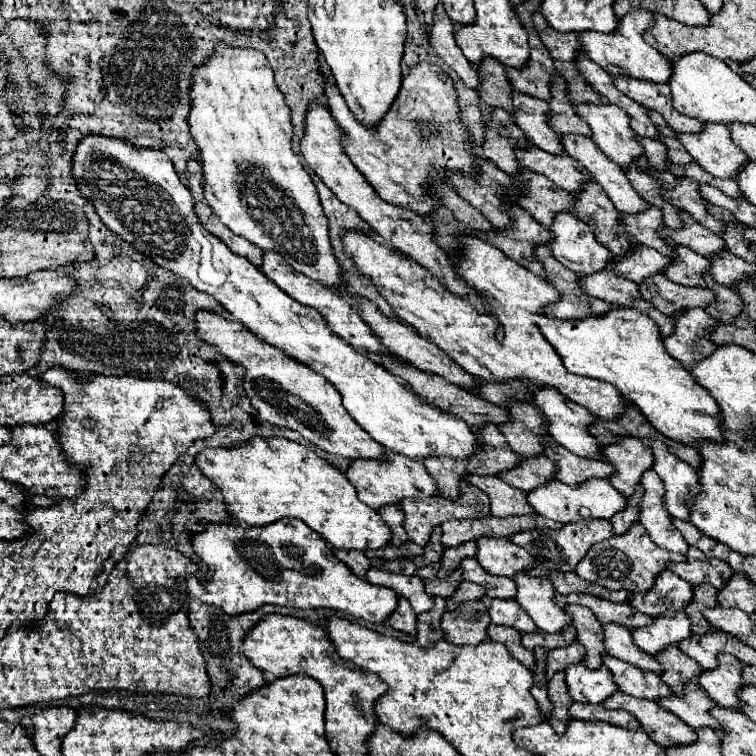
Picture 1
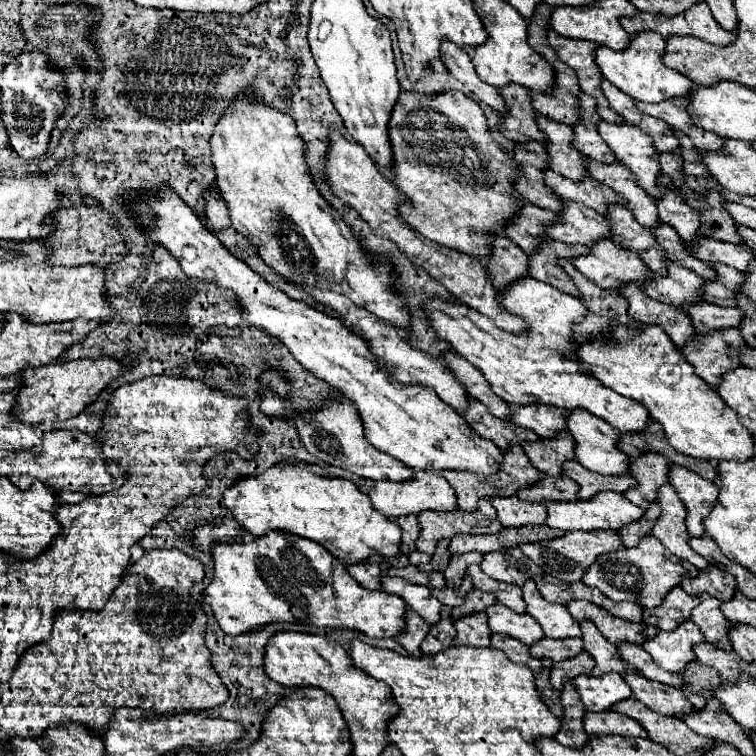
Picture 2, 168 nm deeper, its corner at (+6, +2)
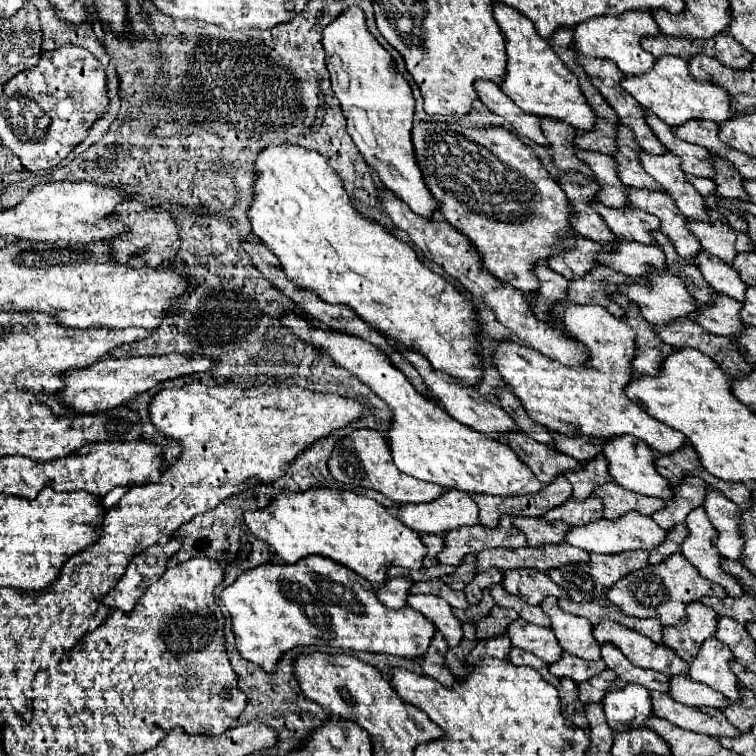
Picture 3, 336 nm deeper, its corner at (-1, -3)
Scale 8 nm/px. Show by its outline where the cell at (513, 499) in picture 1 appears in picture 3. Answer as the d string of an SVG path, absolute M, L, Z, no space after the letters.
M516 516L512 518L512 524L526 534L530 546L558 544L564 540L564 534L568 530L568 524L562 520L546 522L544 518L530 518L530 516Z

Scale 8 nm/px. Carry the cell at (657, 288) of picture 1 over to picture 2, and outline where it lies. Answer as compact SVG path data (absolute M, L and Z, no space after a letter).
M695 303L683 307L687 315L691 315L693 325L697 333L713 333L721 329L731 329L739 327L741 321L745 319L745 313L741 309L729 309L729 307L719 307L711 303Z

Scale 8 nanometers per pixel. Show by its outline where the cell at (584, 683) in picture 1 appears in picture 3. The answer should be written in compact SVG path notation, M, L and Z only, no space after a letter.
M626 684L622 690L606 692L602 706L610 728L616 732L640 728L652 714L650 694L640 684Z

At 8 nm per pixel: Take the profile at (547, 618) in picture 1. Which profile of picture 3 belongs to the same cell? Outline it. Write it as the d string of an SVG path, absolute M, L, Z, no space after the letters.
M548 596L540 602L544 614L548 614L552 622L552 630L560 642L560 646L576 654L584 660L600 660L600 644L592 636L592 624L586 618L566 614L558 608L556 598Z

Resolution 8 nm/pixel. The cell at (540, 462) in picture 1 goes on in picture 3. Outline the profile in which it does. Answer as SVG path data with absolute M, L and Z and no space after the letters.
M588 496L586 500L580 500L580 502L574 500L574 498L568 498L564 504L560 504L556 508L550 508L544 514L544 518L548 522L564 520L570 526L586 524L586 522L592 522L596 518L602 518L602 502L596 496Z

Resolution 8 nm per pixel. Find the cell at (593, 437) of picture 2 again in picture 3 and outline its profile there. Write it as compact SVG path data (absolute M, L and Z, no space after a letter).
M614 436L604 440L602 454L608 458L608 474L612 482L626 490L664 500L668 482L656 474L648 444L632 436Z

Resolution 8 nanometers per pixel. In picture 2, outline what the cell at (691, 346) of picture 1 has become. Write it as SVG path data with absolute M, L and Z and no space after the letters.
M725 329L697 335L681 351L695 367L697 375L711 387L717 387L729 369L741 367L741 357L737 357L737 353L741 353L743 347L747 347L747 343L741 333L737 329Z

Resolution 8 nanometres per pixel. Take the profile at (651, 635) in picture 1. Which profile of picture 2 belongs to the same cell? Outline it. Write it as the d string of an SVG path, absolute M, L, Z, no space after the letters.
M685 621L671 633L659 631L657 637L645 641L643 649L659 667L671 673L681 673L691 661L695 661L693 647L699 643L705 643L703 633L693 621Z

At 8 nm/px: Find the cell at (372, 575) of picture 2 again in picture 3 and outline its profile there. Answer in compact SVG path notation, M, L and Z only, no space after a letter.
M400 576L400 578L386 580L374 592L378 594L376 598L380 598L380 602L384 602L388 608L402 608L406 604L404 598L408 596L408 586L412 586L412 578L410 576Z

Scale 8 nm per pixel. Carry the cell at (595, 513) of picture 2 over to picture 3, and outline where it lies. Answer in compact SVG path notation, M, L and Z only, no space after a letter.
M628 512L624 516L620 516L616 522L614 520L606 520L606 518L600 518L600 520L594 520L594 522L588 522L584 526L572 526L564 540L572 546L578 546L582 550L588 550L588 552L598 552L598 554L618 554L618 552L624 552L624 550L636 550L636 548L642 548L642 550L652 550L656 544L660 544L664 540L664 530L660 526L656 526L656 522L652 522L650 516L644 516L640 512Z

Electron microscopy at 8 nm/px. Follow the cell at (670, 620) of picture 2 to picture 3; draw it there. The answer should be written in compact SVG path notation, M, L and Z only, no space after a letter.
M690 602L686 606L686 616L682 622L678 622L676 626L664 626L662 642L674 648L680 658L688 662L688 658L696 654L700 642L714 636L716 616L718 614L710 606L704 606L702 602Z

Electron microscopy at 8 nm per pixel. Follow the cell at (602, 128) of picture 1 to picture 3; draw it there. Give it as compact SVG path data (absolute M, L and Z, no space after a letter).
M638 150L638 158L642 168L662 186L662 190L674 200L676 208L686 218L708 218L706 204L694 186L688 184L686 174L680 170L680 158L676 154L650 154L646 150Z

